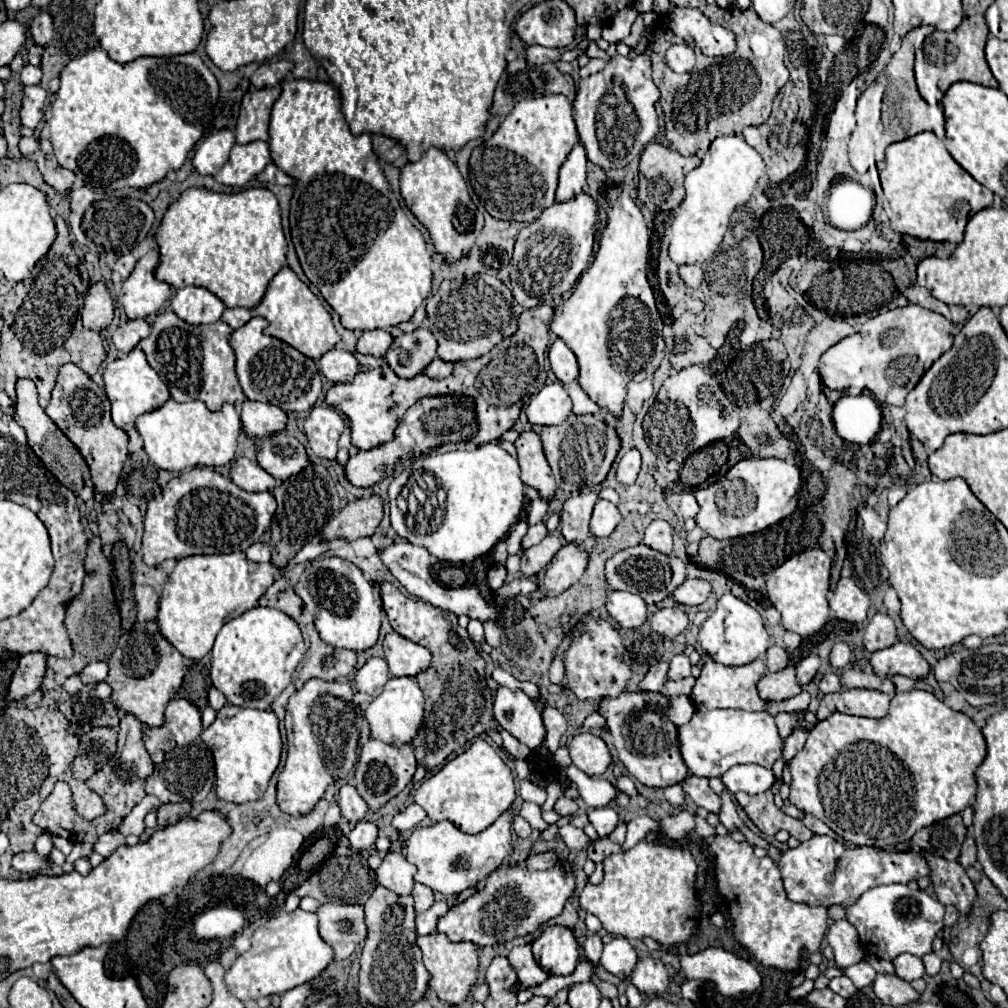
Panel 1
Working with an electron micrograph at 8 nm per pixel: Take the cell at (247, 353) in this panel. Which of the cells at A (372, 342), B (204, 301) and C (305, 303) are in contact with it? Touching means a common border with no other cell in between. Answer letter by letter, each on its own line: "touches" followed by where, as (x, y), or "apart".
A: apart
B: apart
C: touches (275, 337)

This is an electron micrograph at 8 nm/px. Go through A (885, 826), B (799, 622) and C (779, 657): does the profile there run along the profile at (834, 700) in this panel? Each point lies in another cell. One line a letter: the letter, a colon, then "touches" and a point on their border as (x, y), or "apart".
A: touches (859, 715)
B: apart
C: apart

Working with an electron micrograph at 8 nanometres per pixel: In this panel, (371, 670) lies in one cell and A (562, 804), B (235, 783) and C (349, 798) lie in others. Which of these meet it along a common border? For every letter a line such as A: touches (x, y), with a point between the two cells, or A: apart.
A: apart
B: apart
C: apart

